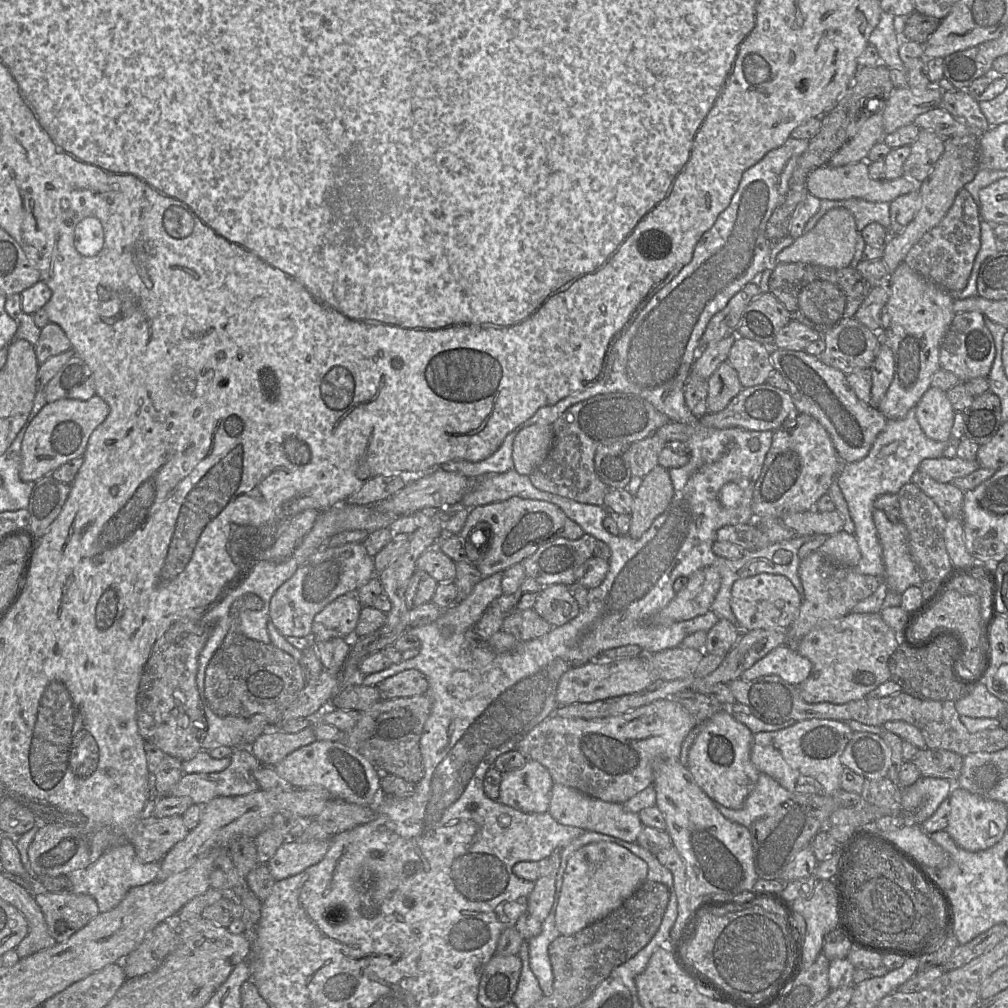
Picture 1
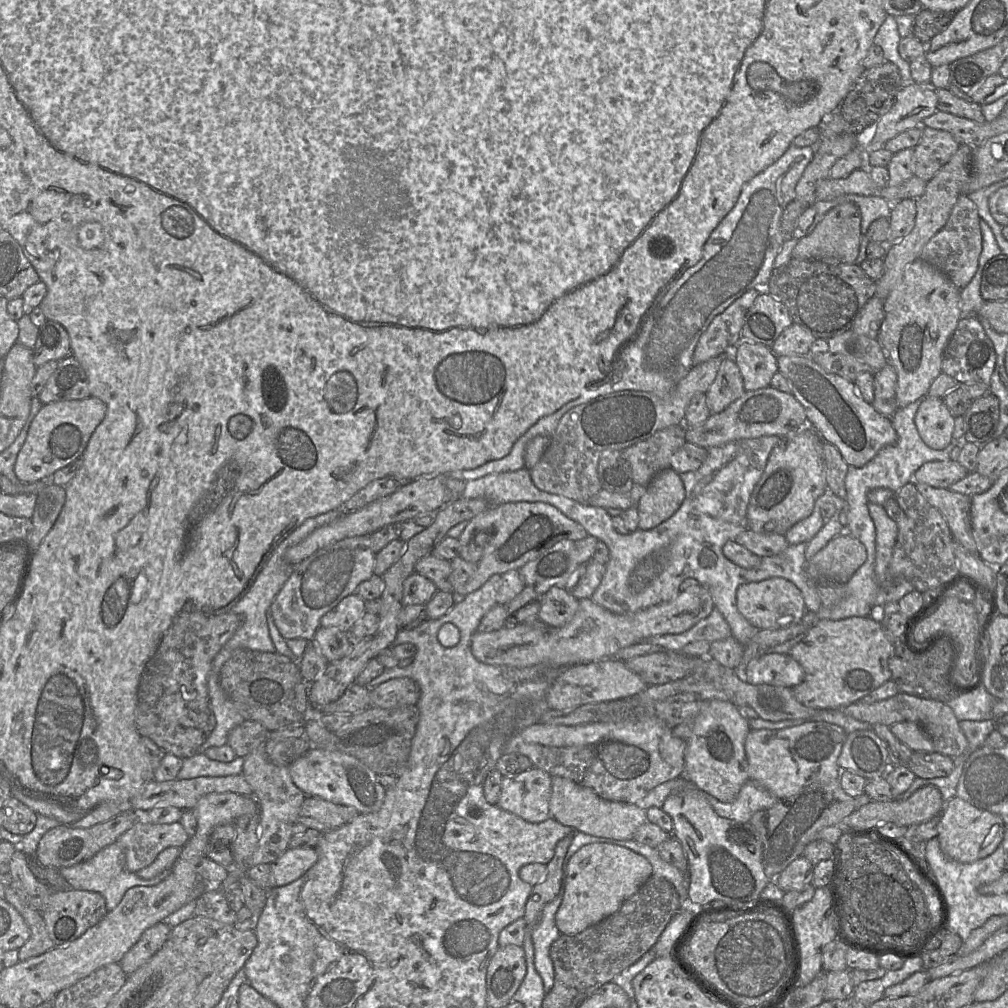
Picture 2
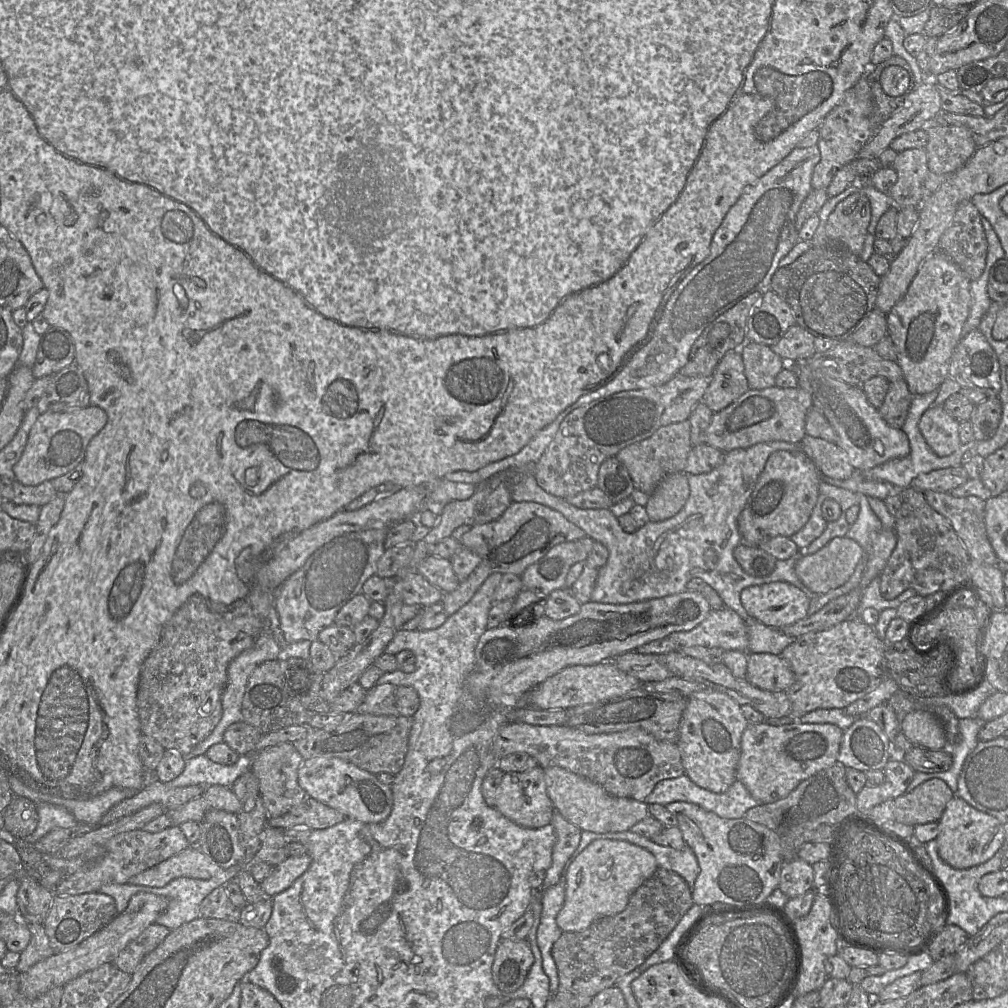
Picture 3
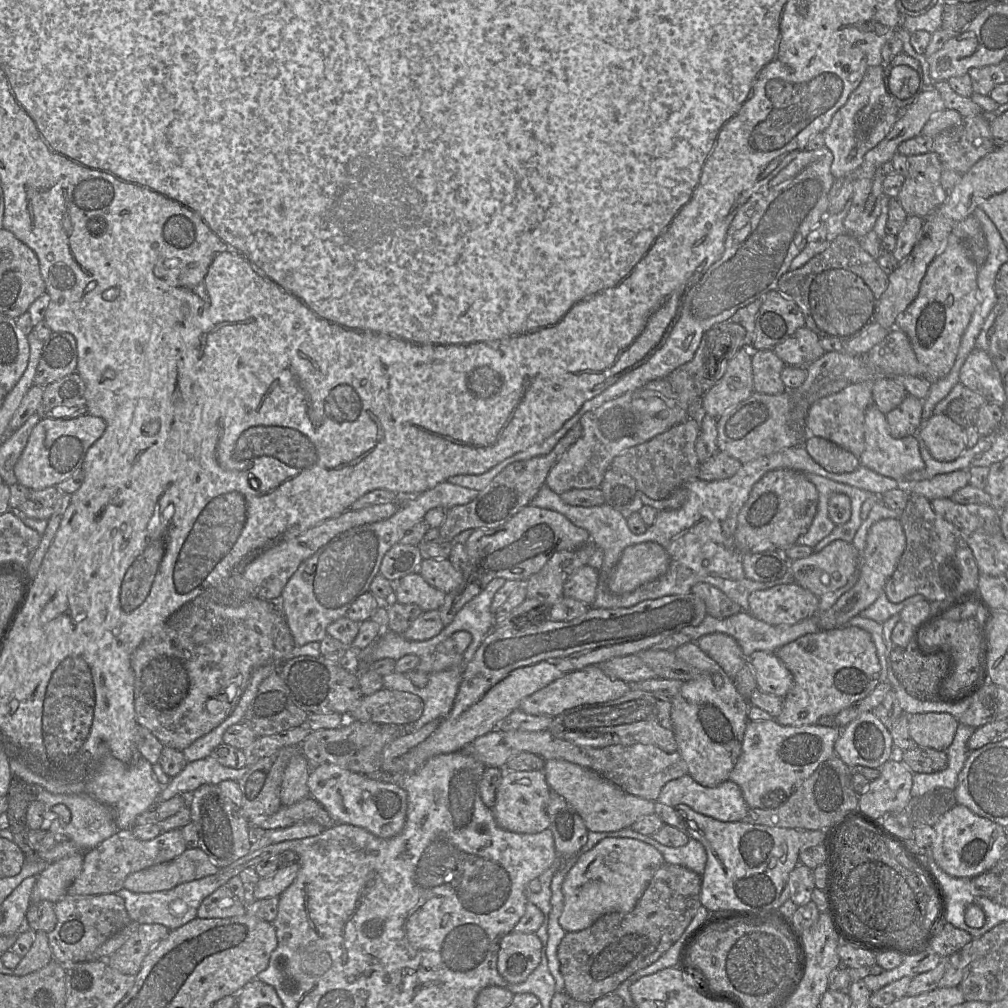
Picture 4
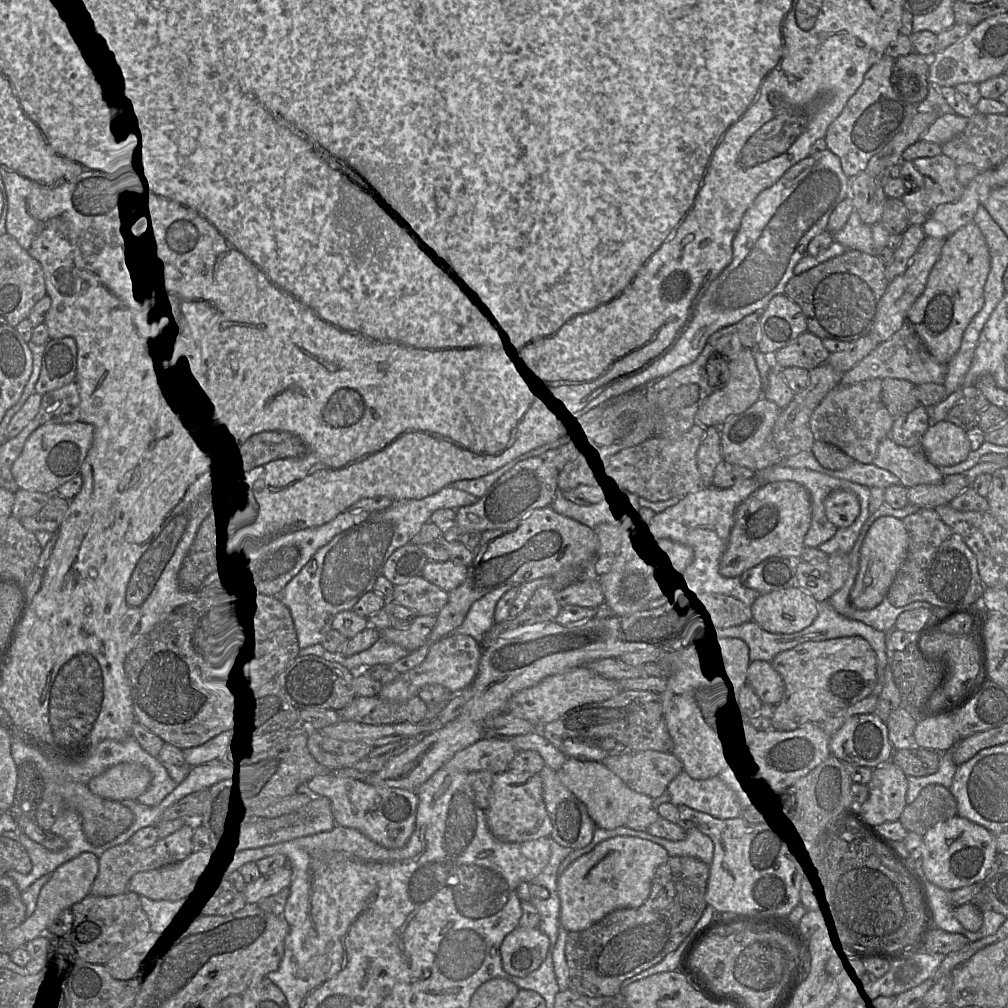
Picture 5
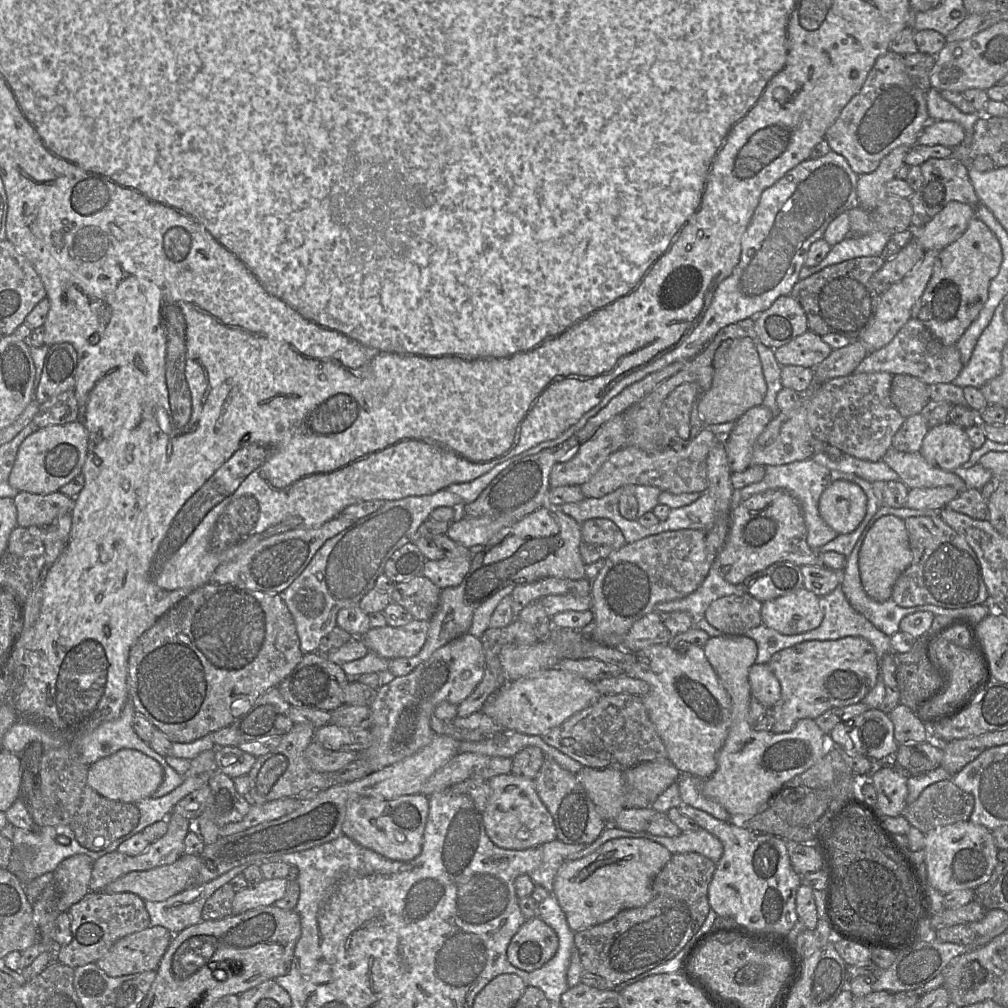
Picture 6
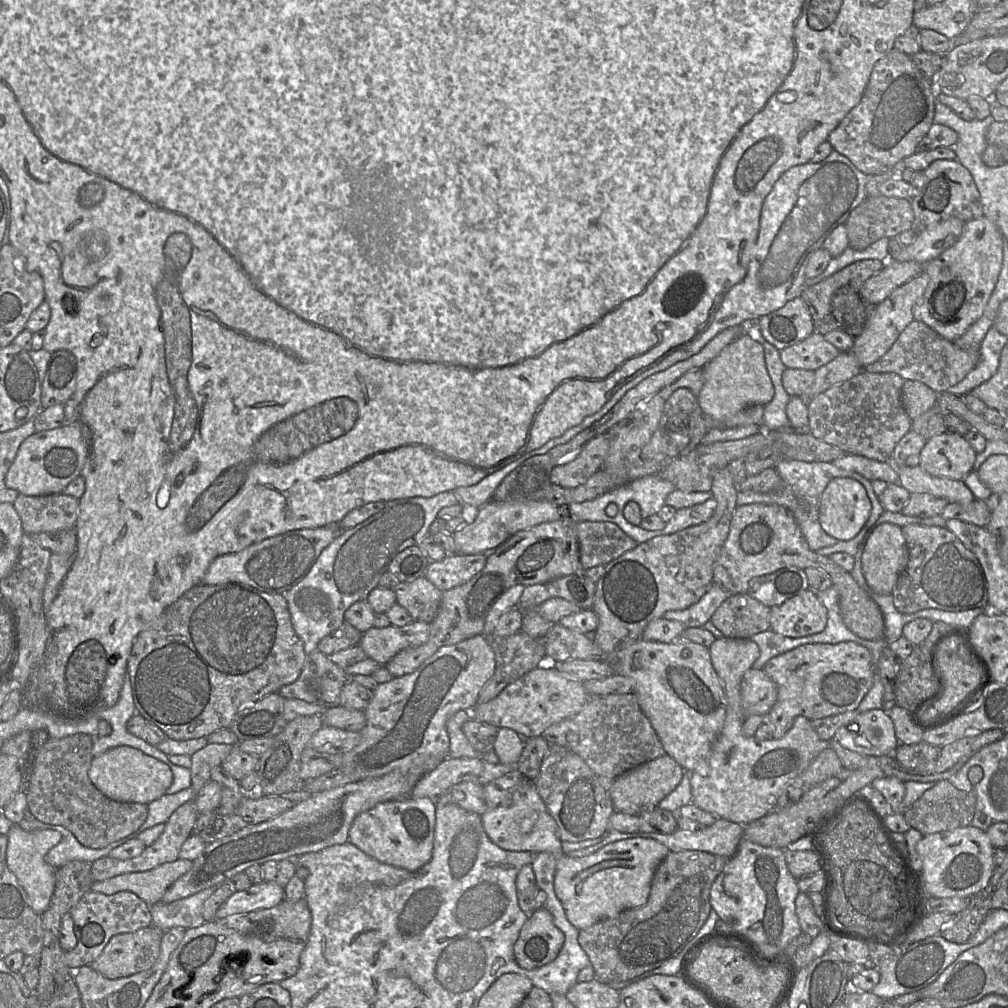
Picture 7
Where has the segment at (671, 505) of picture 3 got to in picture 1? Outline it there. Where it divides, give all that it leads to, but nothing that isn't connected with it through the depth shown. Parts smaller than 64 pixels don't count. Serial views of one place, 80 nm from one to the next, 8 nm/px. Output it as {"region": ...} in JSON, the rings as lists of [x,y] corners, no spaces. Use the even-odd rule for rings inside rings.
{"region":[[[657,465],[643,477],[634,497],[628,536],[639,539],[670,505],[674,496],[669,470]]]}

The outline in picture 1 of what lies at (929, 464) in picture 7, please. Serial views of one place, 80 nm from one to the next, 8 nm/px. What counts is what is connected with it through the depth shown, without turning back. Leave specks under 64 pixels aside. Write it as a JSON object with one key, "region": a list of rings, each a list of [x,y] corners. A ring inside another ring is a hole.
{"region":[[[930,386],[916,405],[916,418],[925,435],[937,442],[951,438],[954,411],[945,391]]]}

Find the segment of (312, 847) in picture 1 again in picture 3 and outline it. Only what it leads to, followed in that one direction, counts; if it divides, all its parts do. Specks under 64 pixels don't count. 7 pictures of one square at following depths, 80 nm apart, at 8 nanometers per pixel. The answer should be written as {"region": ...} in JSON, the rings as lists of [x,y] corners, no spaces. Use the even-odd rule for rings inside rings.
{"region":[[[309,854],[289,856],[282,863],[273,867],[270,875],[261,883],[261,888],[267,897],[275,895],[289,888],[297,878],[308,870],[312,859]]]}

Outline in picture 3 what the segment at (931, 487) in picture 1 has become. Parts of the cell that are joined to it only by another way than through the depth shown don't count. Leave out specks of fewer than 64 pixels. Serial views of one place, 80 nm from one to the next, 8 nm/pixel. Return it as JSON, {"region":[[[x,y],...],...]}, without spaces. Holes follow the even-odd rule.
{"region":[[[923,492],[927,503],[945,517],[964,545],[971,560],[997,566],[1000,562],[988,539],[985,501],[979,497],[955,497],[947,492]]]}

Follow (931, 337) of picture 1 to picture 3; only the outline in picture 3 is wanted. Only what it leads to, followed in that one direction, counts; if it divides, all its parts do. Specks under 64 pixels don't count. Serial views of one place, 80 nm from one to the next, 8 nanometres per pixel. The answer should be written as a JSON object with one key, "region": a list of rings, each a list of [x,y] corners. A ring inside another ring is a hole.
{"region":[[[941,252],[928,256],[920,265],[905,296],[886,314],[888,335],[912,396],[937,390],[948,377],[949,362],[962,338],[971,305],[971,281]]]}

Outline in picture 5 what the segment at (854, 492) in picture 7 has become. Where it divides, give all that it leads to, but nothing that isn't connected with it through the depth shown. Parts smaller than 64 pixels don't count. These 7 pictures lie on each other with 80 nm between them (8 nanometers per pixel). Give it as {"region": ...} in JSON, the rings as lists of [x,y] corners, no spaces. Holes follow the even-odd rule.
{"region":[[[846,490],[831,492],[825,499],[825,512],[828,520],[838,529],[851,526],[860,514],[858,497]]]}

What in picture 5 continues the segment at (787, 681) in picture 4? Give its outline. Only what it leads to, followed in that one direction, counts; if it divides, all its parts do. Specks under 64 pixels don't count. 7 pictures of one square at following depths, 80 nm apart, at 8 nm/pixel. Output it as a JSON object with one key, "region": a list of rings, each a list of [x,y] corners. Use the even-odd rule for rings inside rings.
{"region":[[[751,662],[747,673],[747,683],[755,688],[768,706],[775,707],[784,696],[784,681],[772,667],[771,662]]]}

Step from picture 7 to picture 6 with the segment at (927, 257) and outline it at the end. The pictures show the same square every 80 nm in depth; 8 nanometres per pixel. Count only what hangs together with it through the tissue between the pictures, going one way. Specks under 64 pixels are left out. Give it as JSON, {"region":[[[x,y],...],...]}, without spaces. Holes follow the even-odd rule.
{"region":[[[949,203],[924,227],[914,230],[914,239],[924,251],[941,251],[963,235],[975,214],[968,204]]]}

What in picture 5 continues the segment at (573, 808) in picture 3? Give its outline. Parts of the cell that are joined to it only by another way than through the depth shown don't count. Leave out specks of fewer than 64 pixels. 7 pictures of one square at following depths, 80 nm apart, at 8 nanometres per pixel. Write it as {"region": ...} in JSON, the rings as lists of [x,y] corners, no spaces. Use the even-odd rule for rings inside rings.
{"region":[[[567,758],[556,771],[560,782],[585,804],[588,814],[597,828],[613,830],[625,826],[634,811],[653,809],[653,799],[629,788],[617,775],[598,762]]]}

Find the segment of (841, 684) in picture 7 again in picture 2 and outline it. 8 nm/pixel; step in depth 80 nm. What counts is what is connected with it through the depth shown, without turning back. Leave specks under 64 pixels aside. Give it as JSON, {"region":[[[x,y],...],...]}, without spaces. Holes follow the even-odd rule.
{"region":[[[871,617],[841,620],[819,618],[789,651],[804,670],[804,679],[791,688],[801,704],[812,709],[839,709],[855,703],[891,679],[888,659],[893,640]]]}

